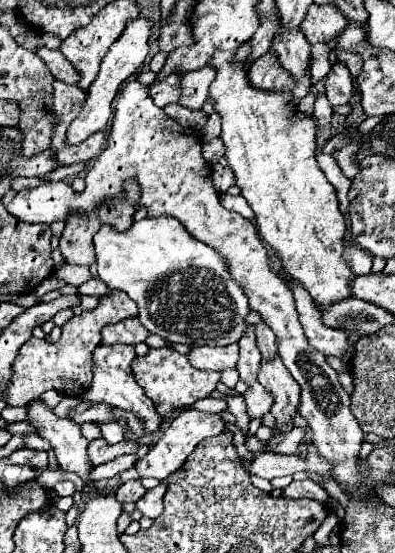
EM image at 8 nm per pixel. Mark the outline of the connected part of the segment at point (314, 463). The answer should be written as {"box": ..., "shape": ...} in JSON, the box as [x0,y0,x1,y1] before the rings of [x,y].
{"box":[238,447,328,479],"shape":[[[310,447],[308,457],[300,459],[298,455],[280,455],[272,451],[262,451],[262,453],[252,453],[252,461],[246,461],[238,457],[240,465],[248,469],[252,475],[258,475],[262,479],[274,479],[282,475],[292,475],[298,471],[312,471],[318,475],[328,475],[328,465],[316,457],[316,449]]]}

